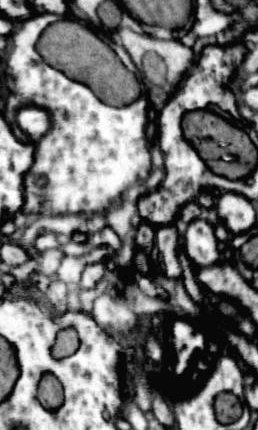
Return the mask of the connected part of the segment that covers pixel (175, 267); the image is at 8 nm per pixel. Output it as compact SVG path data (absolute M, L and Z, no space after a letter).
M174 223L156 229L156 245L158 245L158 263L166 277L178 279L182 269L178 263L178 245L180 245L180 231Z

